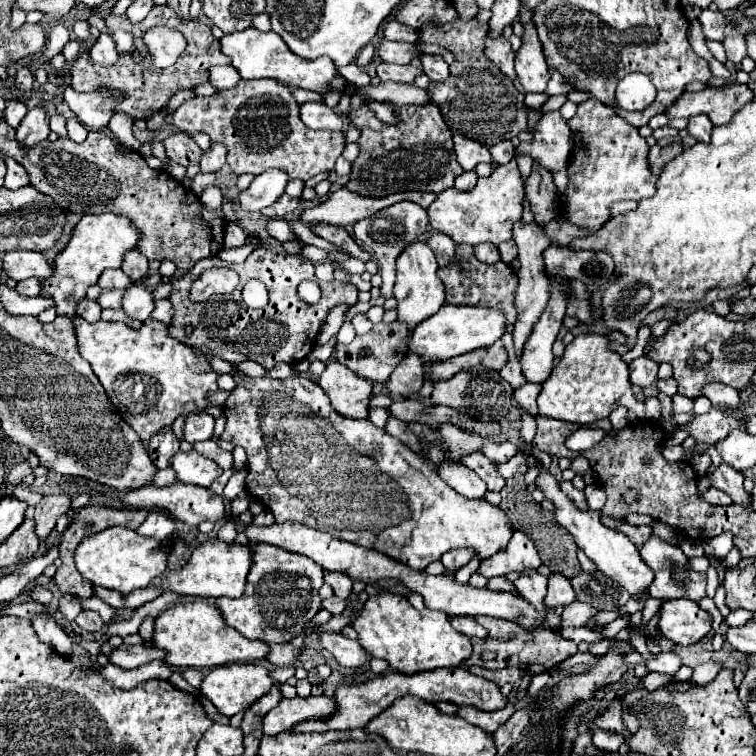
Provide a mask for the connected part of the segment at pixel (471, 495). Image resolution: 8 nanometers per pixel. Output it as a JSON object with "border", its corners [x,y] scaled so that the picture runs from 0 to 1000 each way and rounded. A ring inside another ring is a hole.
{"border":[[[601,615],[601,618],[577,618],[582,631],[608,655],[619,660],[638,660],[643,652],[643,639],[619,618]]]}

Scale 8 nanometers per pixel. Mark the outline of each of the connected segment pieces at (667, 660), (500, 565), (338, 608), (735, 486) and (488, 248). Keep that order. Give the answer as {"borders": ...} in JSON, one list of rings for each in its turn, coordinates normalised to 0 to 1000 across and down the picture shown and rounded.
{"borders":[[[[886,861],[886,864],[868,866],[862,874],[854,874],[854,882],[860,888],[868,888],[868,890],[878,890],[878,893],[892,896],[897,890],[897,885],[902,882],[902,874],[899,874],[899,869],[892,861]]],[[[680,702],[672,726],[661,729],[659,734],[651,734],[648,739],[643,739],[643,745],[635,745],[635,758],[640,763],[659,763],[659,761],[672,761],[672,758],[683,758],[690,755],[696,750],[706,750],[712,753],[717,747],[717,739],[712,734],[712,726],[706,721],[706,716],[693,708],[690,702]]],[[[439,787],[437,792],[429,792],[429,795],[426,795],[426,803],[429,803],[431,808],[437,808],[439,813],[450,813],[450,811],[458,806],[458,798],[452,798],[452,792],[447,792],[444,787]]],[[[955,612],[952,618],[947,618],[947,623],[939,631],[942,631],[942,642],[947,647],[963,652],[974,668],[992,671],[992,652],[987,652],[981,644],[984,631],[979,623],[971,623],[966,615]]],[[[635,321],[630,327],[630,340],[638,348],[659,348],[661,345],[661,335],[651,321]]]]}

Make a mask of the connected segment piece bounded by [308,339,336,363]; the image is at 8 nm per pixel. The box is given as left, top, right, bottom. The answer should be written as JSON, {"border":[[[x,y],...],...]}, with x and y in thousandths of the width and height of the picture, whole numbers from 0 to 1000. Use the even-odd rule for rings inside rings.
{"border":[[[437,448],[434,454],[429,454],[429,456],[418,456],[415,459],[415,464],[407,470],[407,478],[415,478],[415,475],[423,475],[423,478],[434,478],[437,475],[437,470],[439,470],[439,464],[442,464],[442,456],[444,456],[444,451],[442,448]]]}

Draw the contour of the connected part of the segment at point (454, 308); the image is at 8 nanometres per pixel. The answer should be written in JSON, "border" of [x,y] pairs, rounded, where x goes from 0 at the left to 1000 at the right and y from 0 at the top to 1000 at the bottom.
{"border":[[[587,403],[577,417],[563,422],[548,435],[548,443],[542,448],[542,464],[553,467],[558,475],[579,472],[585,478],[614,470],[619,464],[648,459],[653,456],[667,440],[669,440],[669,419],[659,409],[648,406],[606,406],[606,403]]]}

